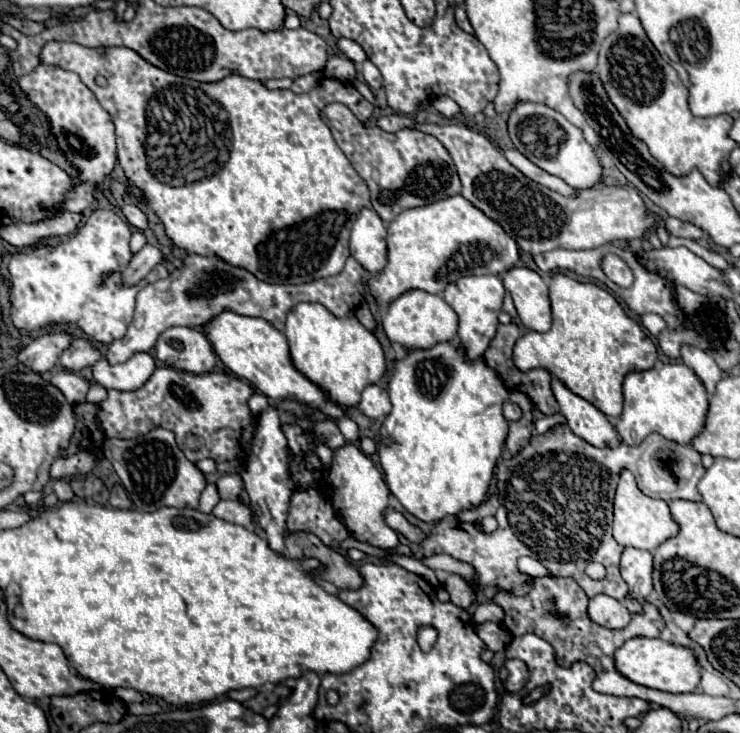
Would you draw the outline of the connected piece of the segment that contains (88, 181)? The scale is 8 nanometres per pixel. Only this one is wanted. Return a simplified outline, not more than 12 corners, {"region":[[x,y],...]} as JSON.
{"region":[[38,65],[20,79],[82,183],[82,213],[116,163],[110,115],[72,71]]}

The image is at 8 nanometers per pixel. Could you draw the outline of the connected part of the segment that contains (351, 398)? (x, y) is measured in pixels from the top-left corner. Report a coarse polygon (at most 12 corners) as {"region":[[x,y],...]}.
{"region":[[318,303],[288,313],[294,367],[356,407],[386,373],[378,339]]}

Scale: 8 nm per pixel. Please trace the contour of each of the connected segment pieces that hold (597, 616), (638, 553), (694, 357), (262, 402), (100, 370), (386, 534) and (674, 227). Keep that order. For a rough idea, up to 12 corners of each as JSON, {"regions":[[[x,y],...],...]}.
{"regions":[[[592,597],[588,615],[606,629],[624,629],[632,619],[620,601]],[[626,547],[620,573],[634,599],[652,593],[652,555]],[[682,347],[682,363],[714,393],[724,377],[716,361],[698,347]],[[254,393],[248,407],[254,415],[268,407],[268,399],[262,393]],[[138,351],[124,363],[100,359],[94,379],[106,389],[132,391],[154,373],[156,361]],[[356,445],[334,449],[332,505],[354,539],[400,545],[388,487]],[[666,217],[664,227],[674,237],[700,239],[704,235],[692,223]]]}

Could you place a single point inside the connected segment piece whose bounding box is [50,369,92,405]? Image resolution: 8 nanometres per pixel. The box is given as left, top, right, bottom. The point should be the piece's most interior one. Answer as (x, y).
(74, 386)

